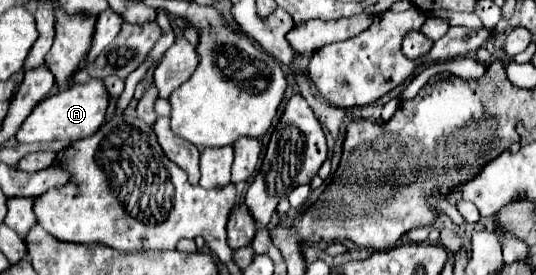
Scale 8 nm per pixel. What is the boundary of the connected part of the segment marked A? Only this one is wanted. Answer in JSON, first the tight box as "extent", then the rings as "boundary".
{"extent":[17,78,109,144],"boundary":[[[95,78],[85,84],[73,84],[45,100],[41,100],[33,112],[23,122],[21,130],[17,132],[17,142],[31,144],[31,142],[53,142],[53,140],[81,140],[93,136],[101,124],[105,124],[105,112],[109,106],[109,92],[103,80]]]}

